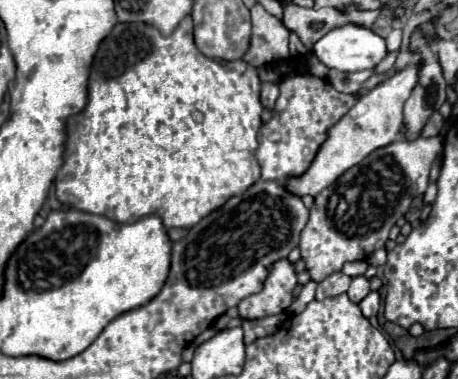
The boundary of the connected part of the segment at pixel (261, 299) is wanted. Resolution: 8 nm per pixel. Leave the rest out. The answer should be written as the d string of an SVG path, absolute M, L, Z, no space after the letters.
M282 258L272 264L268 278L264 280L264 288L238 304L240 318L266 318L272 314L284 312L294 302L294 286L298 284L296 266Z

